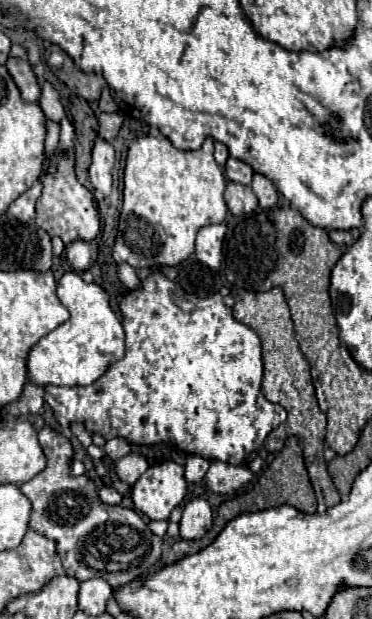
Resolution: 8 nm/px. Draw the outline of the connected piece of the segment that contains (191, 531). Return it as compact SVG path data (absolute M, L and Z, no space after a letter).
M193 498L183 506L183 518L179 522L179 534L185 540L201 538L213 524L213 512L205 498Z

